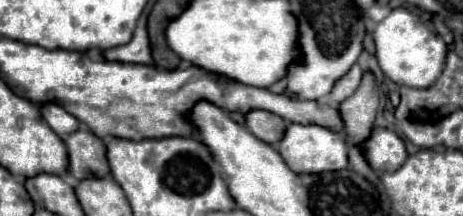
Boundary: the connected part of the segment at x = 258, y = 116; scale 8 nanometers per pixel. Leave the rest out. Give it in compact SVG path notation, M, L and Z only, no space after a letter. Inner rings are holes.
M251 111L245 115L245 125L261 141L275 145L283 139L289 123L283 117L269 113L269 111Z

